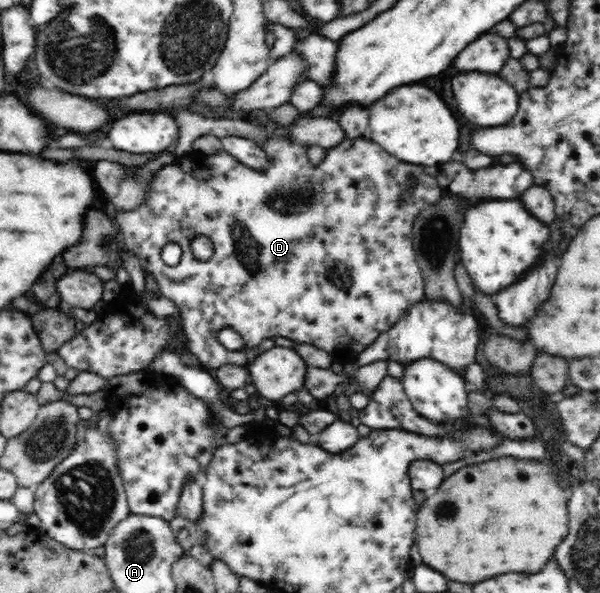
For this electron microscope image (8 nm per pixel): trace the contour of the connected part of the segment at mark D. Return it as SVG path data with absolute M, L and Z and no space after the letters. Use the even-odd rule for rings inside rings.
M267 123L261 128L265 130L265 139L255 142L263 148L263 152L269 158L267 167L261 168L262 171L241 163L233 156L215 157L215 159L211 157L211 167L217 173L207 173L207 169L209 169L207 165L195 165L191 169L191 177L185 175L185 181L175 181L175 165L165 165L160 169L159 175L152 179L150 190L146 195L146 202L131 210L131 213L119 213L114 221L119 225L119 231L125 238L126 249L138 258L143 270L151 272L153 284L162 297L170 299L177 307L182 329L187 337L189 351L197 356L200 364L207 371L217 371L227 364L241 367L247 365L247 358L245 358L243 350L229 351L219 341L218 331L225 328L239 332L239 335L245 340L246 347L257 347L263 340L269 338L286 337L293 342L309 343L309 345L322 349L328 354L333 351L345 351L347 355L352 355L355 359L379 335L398 322L413 304L424 299L424 281L416 259L412 231L416 217L427 206L438 202L439 193L443 188L435 177L425 173L422 165L400 161L399 158L389 155L388 151L383 151L383 147L379 147L379 144L372 139L345 138L337 147L333 148L325 162L314 165L309 161L308 148L288 137L285 128L279 128L279 125L274 123ZM197 235L206 235L214 245L214 254L209 261L197 261L195 256L191 254L189 245L191 239ZM166 243L180 245L183 253L178 265L167 266L160 259L161 250Z

